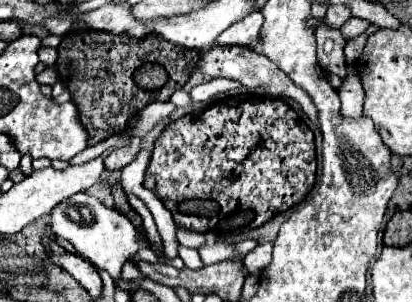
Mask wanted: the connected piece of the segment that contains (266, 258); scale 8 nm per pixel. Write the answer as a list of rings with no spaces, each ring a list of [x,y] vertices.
[[[273,243],[257,245],[244,257],[244,265],[251,275],[259,276],[272,260]]]

